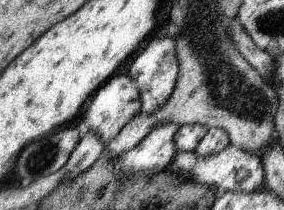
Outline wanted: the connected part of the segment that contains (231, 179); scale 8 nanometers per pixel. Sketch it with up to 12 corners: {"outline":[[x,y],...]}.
{"outline":[[229,144],[221,153],[179,152],[179,177],[226,191],[265,185],[262,159]]}

